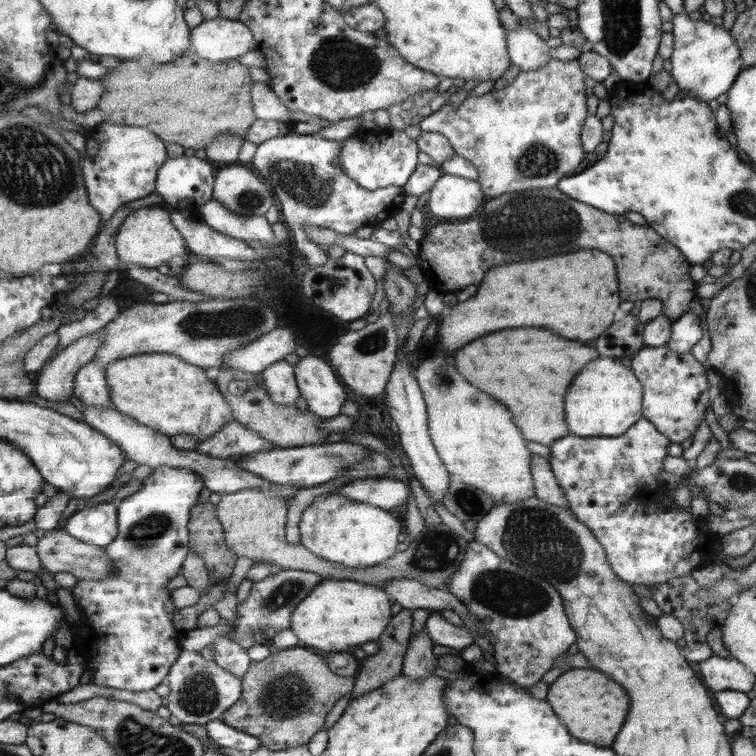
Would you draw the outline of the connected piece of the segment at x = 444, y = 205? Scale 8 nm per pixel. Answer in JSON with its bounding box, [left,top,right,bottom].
[425,173,485,221]

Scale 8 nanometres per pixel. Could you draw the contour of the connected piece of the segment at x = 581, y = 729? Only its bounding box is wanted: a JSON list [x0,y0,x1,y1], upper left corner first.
[547,668,630,746]

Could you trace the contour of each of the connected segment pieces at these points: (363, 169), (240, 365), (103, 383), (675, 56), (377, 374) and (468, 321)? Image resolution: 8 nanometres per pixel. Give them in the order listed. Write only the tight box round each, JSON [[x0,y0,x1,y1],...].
[[333,127,419,190],[218,330,296,373],[74,362,112,408],[671,13,741,102],[330,312,397,397],[438,250,620,354]]

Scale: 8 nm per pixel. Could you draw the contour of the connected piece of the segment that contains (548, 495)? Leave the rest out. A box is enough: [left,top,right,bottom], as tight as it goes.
[532,454,571,512]

